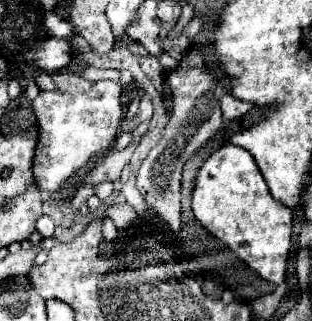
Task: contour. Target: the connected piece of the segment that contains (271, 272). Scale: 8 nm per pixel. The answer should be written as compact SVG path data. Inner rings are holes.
M225 144L205 160L195 178L191 210L215 238L233 250L263 280L271 284L285 280L287 260L293 250L293 212L273 200L265 178L245 148Z

